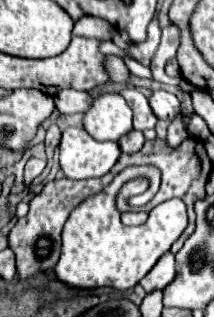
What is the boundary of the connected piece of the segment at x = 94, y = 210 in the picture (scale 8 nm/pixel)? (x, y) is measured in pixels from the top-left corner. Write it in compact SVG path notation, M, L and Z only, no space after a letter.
M152 165L127 167L120 175L116 175L116 179L102 193L86 199L72 211L62 231L62 255L54 269L58 279L62 279L72 287L82 289L102 285L112 285L118 291L132 289L186 229L188 225L186 205L182 201L160 203L156 209L150 211L150 217L144 225L138 227L122 225L121 214L116 207L116 195L120 191L120 185L134 179L134 175L138 175L140 169L144 169L150 175L160 173Z

